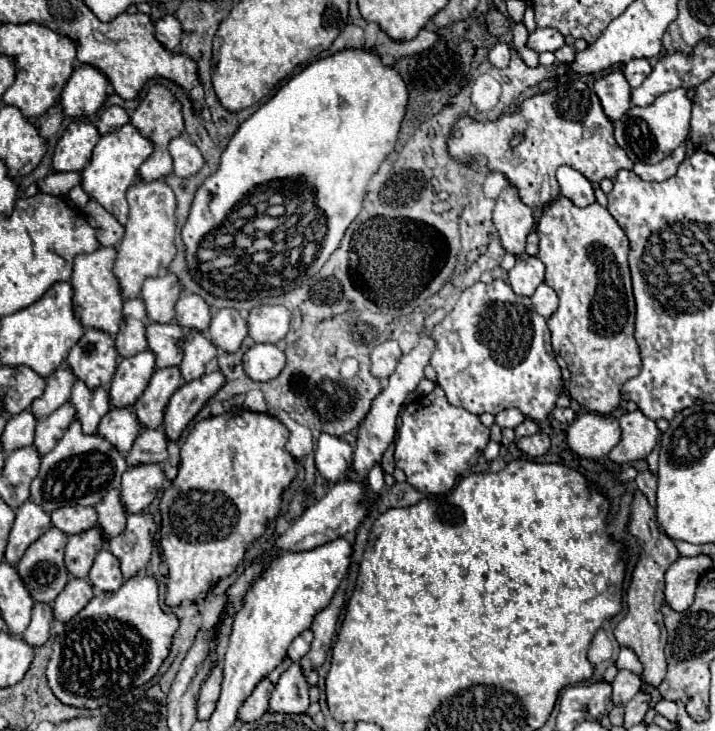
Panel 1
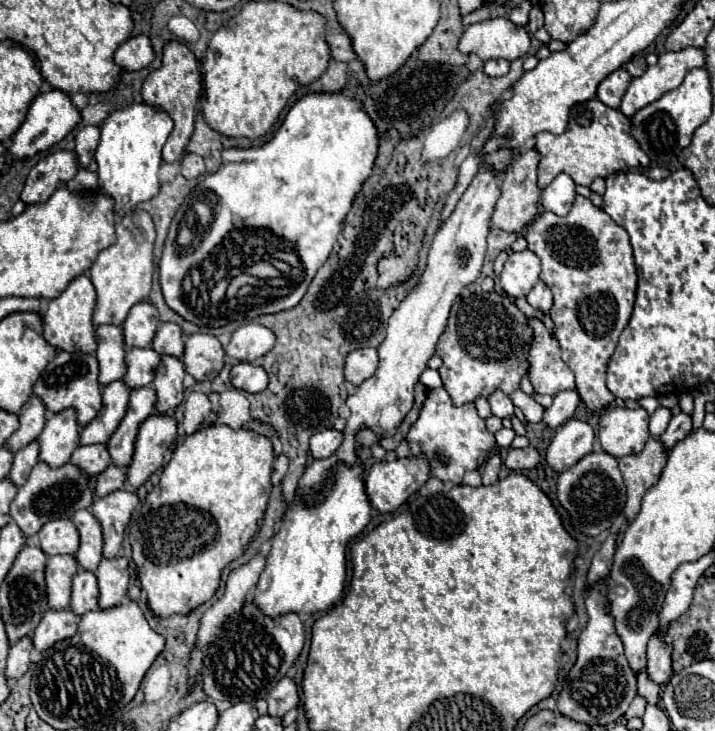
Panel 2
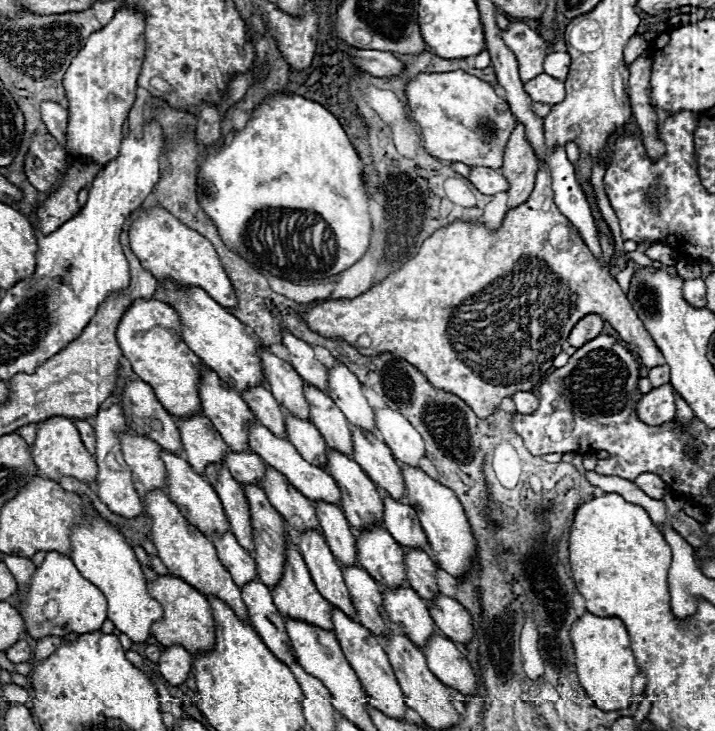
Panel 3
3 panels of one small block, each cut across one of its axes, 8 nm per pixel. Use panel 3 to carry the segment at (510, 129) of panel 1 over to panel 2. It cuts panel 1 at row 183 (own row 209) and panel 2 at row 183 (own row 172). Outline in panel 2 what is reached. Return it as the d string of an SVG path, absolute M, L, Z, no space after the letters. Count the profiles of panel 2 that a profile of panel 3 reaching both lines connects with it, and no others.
M598 98L572 106L564 134L536 134L534 148L542 156L538 166L538 188L546 188L562 172L566 172L576 184L590 186L598 176L606 178L608 174L620 170L648 168L650 164L648 156L640 150L640 146L636 146L636 140L630 136L630 120L620 110L612 112L610 108L606 108Z

